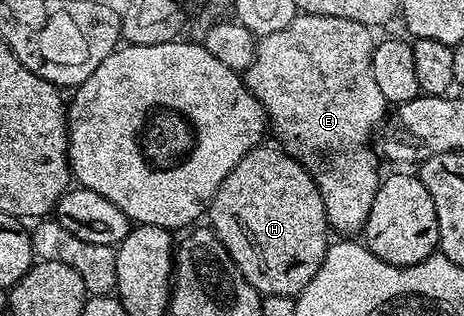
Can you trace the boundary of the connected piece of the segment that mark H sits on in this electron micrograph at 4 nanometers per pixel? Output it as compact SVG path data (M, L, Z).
M268 146L255 147L230 169L212 198L210 226L242 277L261 296L295 297L318 273L328 251L330 228L322 193L311 171L279 146Z

